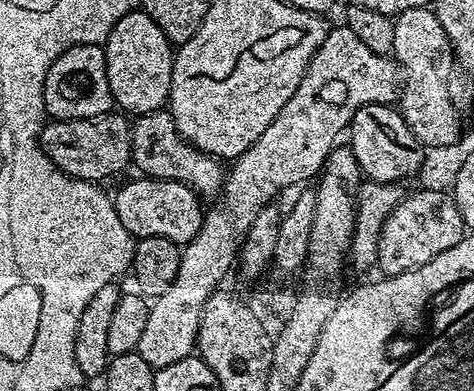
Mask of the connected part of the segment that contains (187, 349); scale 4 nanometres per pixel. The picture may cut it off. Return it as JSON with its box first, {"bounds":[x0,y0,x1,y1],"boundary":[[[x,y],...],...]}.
{"bounds":[136,23,400,371],"boundary":[[[345,23],[339,29],[331,28],[308,63],[308,71],[304,71],[304,79],[300,79],[300,87],[296,87],[296,95],[284,103],[284,111],[268,123],[268,131],[248,147],[240,156],[235,157],[224,177],[220,194],[220,202],[214,210],[207,212],[202,218],[200,231],[185,245],[181,246],[180,271],[176,275],[176,283],[164,291],[164,295],[153,298],[148,324],[144,327],[144,335],[140,335],[140,343],[136,352],[155,371],[168,367],[172,363],[180,363],[180,359],[191,356],[198,344],[198,328],[200,315],[204,311],[204,303],[214,293],[219,292],[222,280],[235,268],[242,242],[250,229],[252,219],[260,215],[265,205],[275,200],[277,193],[290,189],[293,185],[305,186],[313,182],[326,166],[326,160],[332,150],[339,144],[338,136],[345,134],[350,128],[350,121],[361,105],[394,105],[400,96],[400,70],[389,56],[370,50],[360,43],[355,33]]]}

